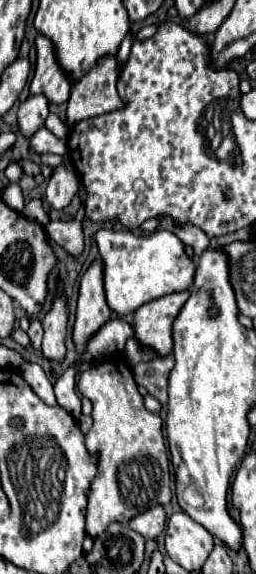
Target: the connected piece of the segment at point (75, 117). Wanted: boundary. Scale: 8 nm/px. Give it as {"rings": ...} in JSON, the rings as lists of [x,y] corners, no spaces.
{"rings":[[[105,57],[83,81],[73,85],[65,125],[75,127],[83,119],[105,115],[121,107],[123,101],[115,87],[115,57]]]}

